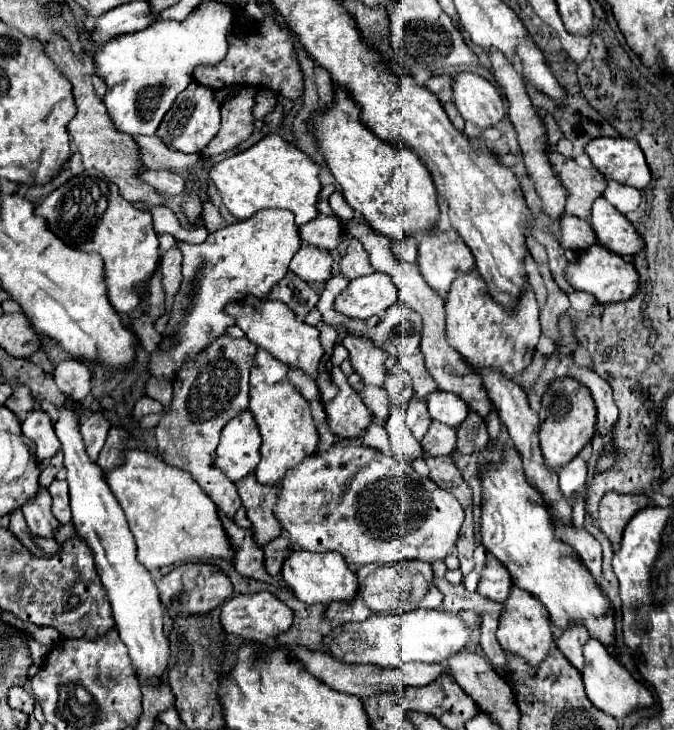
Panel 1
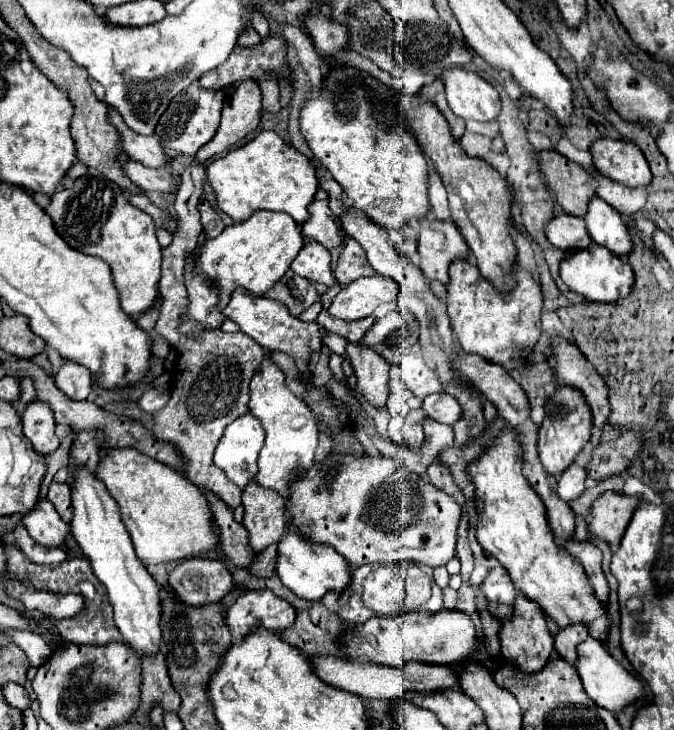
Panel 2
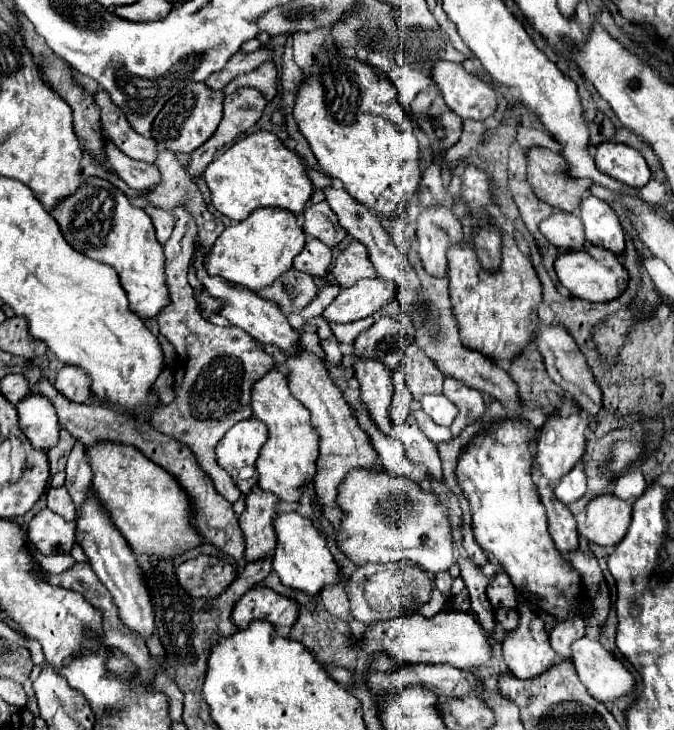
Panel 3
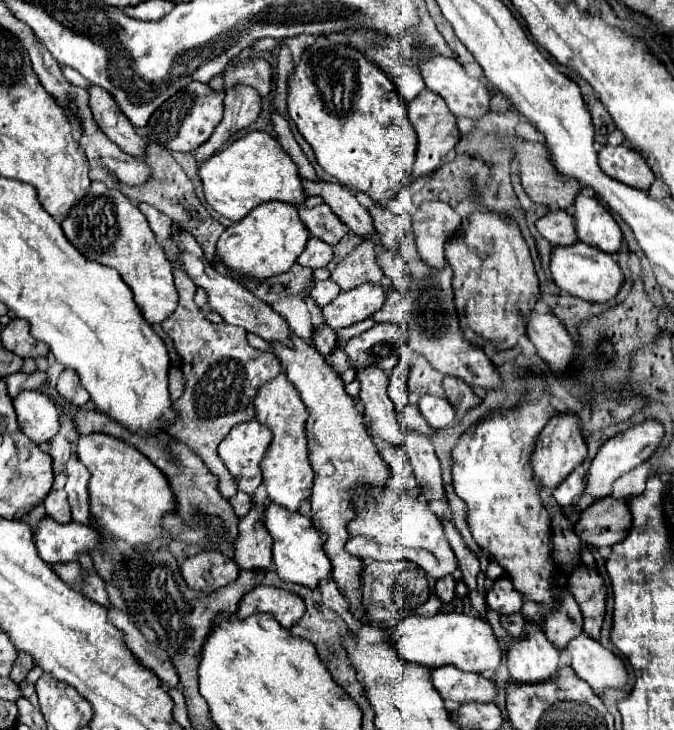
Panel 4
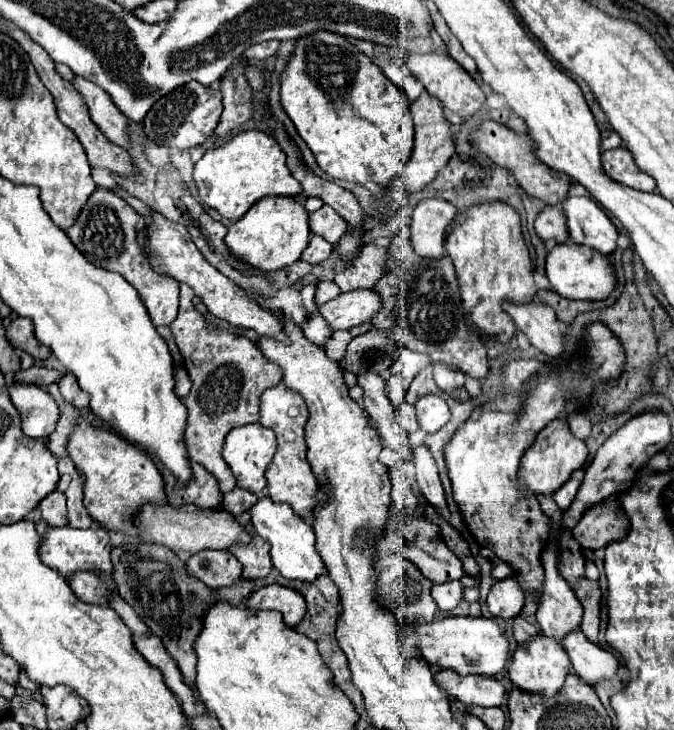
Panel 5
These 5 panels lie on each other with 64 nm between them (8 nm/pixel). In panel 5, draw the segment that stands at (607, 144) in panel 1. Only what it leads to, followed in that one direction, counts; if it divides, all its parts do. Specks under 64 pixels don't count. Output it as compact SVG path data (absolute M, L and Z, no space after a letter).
M616 148L616 150L604 152L602 154L602 168L612 180L616 180L624 186L630 186L640 192L654 192L656 190L656 182L648 174L638 170L632 154L626 148Z

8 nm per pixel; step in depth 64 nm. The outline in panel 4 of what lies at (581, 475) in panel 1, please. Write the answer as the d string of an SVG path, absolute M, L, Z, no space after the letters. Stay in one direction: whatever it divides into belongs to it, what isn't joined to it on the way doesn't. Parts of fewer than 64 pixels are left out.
M574 470L572 476L568 476L568 480L564 480L564 484L560 484L560 488L552 490L552 496L556 498L556 502L562 508L572 506L580 498L580 492L584 490L584 476L580 476L578 472L580 470Z

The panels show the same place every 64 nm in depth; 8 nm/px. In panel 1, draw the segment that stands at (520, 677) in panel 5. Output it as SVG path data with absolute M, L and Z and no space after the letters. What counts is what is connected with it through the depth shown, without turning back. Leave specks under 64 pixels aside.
M512 588L512 596L504 602L504 606L508 608L508 612L504 612L504 616L500 616L500 626L498 626L498 642L500 646L508 652L508 654L516 654L522 656L524 660L528 660L530 664L540 664L552 646L552 632L550 632L550 618L548 612L542 608L540 600L536 600L532 594L520 590L520 588Z

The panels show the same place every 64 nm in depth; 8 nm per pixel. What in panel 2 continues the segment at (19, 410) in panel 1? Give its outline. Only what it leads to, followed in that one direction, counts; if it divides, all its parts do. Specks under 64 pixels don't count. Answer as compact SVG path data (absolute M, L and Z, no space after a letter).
M22 378L22 398L20 404L14 404L14 408L20 408L22 404L28 404L36 398L36 390L34 390L34 382L32 378Z

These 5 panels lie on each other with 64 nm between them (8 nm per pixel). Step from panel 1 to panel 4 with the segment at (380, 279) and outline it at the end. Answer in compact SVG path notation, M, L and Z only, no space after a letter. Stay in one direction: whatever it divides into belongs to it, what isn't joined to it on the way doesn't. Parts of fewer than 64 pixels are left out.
M362 284L360 288L340 292L322 308L324 320L334 328L346 328L370 318L384 304L384 290L378 284Z

